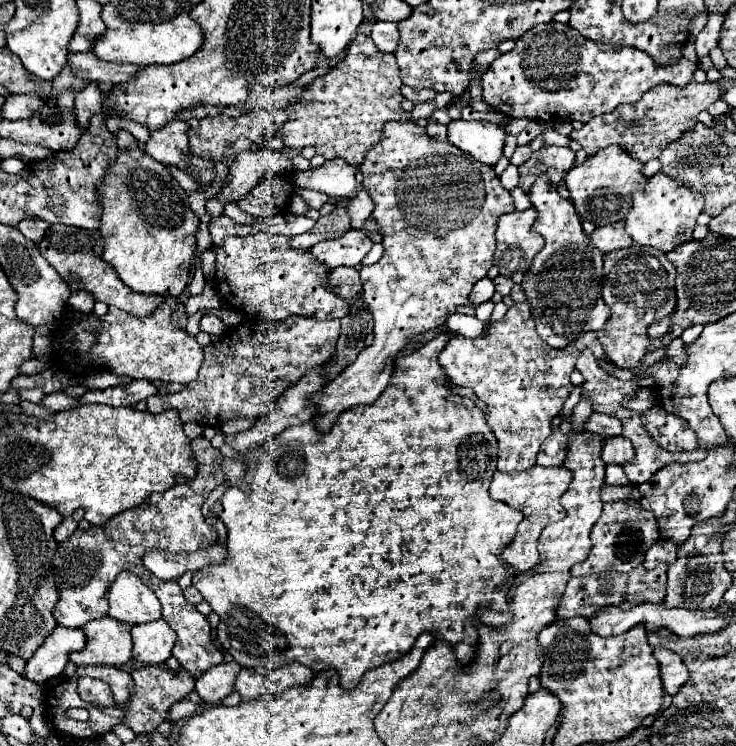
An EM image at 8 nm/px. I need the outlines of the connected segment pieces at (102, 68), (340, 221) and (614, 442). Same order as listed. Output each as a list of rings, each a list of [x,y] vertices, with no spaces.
[[[79,52],[69,54],[69,64],[73,68],[73,74],[83,80],[93,80],[105,86],[113,84],[125,84],[135,78],[139,72],[139,66],[135,64],[115,64],[115,62],[103,62],[93,52]]]
[[[337,206],[331,214],[321,216],[309,232],[299,234],[299,236],[293,236],[293,238],[291,238],[291,244],[293,244],[293,248],[309,250],[309,248],[313,248],[317,242],[343,236],[343,234],[349,232],[349,230],[351,230],[349,212],[347,212],[347,208]]]
[[[615,436],[615,438],[605,438],[605,446],[603,446],[603,462],[605,464],[617,464],[617,466],[625,466],[627,462],[631,462],[635,456],[635,448],[631,444],[631,440],[623,438],[623,436]]]

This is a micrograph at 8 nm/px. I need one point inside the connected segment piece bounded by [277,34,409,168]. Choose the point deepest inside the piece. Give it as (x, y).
(341, 114)

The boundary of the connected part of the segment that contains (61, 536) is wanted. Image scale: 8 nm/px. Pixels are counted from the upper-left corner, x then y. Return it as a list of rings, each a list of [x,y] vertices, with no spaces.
[[[77,510],[69,520],[63,520],[63,522],[57,526],[57,530],[55,530],[55,540],[57,540],[57,542],[69,540],[69,536],[77,530],[79,520],[83,520],[83,510]]]

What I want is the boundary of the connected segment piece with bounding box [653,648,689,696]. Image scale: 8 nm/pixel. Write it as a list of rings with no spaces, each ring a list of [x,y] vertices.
[[[655,648],[653,650],[657,662],[659,662],[659,670],[661,670],[661,682],[667,694],[677,694],[677,690],[681,688],[681,684],[685,684],[685,680],[689,678],[689,672],[681,660],[679,654],[667,650],[667,648]]]

